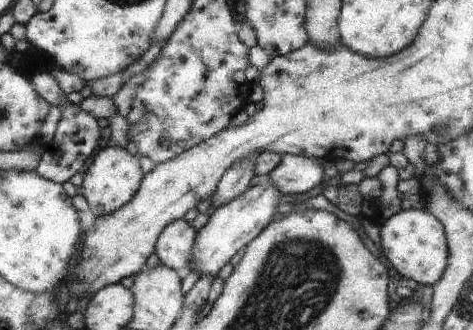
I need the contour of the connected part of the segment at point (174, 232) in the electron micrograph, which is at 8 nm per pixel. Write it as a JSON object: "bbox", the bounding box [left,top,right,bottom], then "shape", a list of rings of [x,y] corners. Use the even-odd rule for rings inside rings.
{"bbox":[156,219,195,274],"shape":[[[186,219],[170,223],[157,243],[156,254],[162,264],[184,274],[188,269],[188,259],[192,255],[192,243],[195,243],[195,230]]]}

